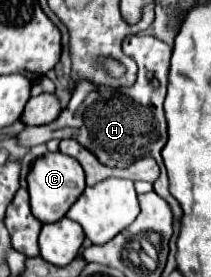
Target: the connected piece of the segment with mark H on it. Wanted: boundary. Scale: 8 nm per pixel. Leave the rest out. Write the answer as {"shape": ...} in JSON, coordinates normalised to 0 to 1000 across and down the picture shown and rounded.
{"shape":[[[616,126],[588,148],[588,191],[626,206],[654,235],[654,285],[626,314],[512,321],[436,307],[427,292],[370,292],[322,386],[227,451],[142,458],[123,451],[85,487],[76,516],[104,531],[161,531],[227,516],[237,502],[360,502],[389,531],[455,560],[455,574],[512,603],[607,603],[664,567],[730,567],[768,610],[758,646],[730,661],[730,690],[796,726],[825,769],[825,798],[853,805],[863,747],[796,690],[796,632],[768,588],[768,531],[787,523],[787,422],[777,422],[777,350],[796,307],[796,242],[815,170],[720,126]]]}

